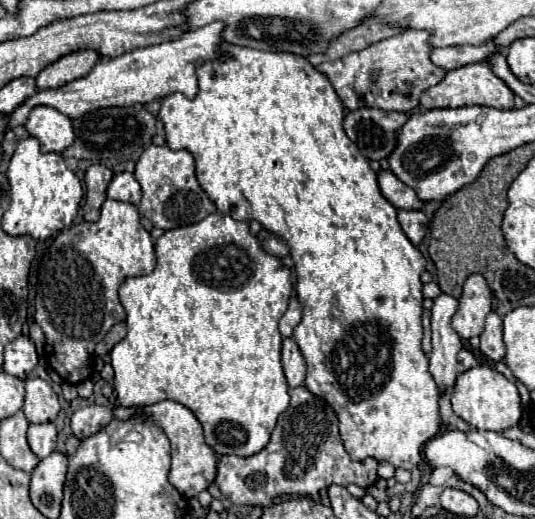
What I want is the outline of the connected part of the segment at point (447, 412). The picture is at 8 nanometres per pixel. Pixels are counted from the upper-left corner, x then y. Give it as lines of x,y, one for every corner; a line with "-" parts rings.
447,390
447,392
441,396
441,400
439,400
439,420
441,420
443,426
453,424
455,428
463,430
463,432
469,430
468,424
459,418
459,416
453,412
453,408
451,408
451,390

